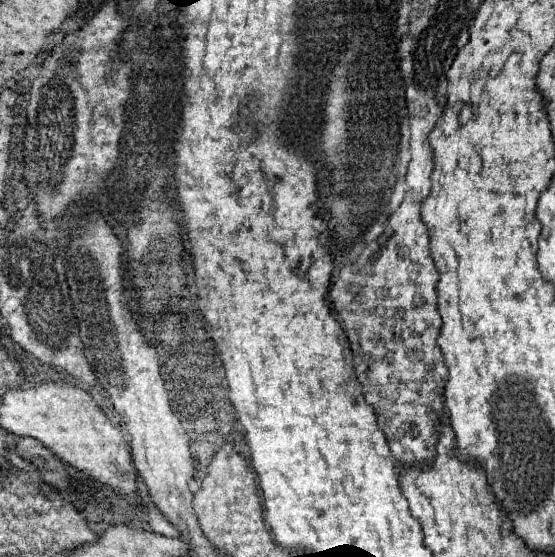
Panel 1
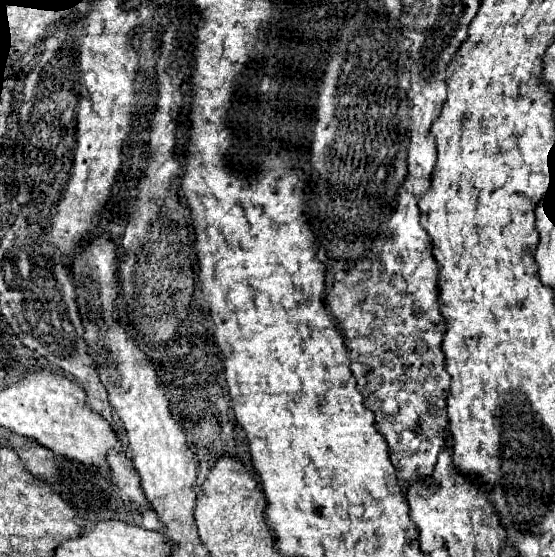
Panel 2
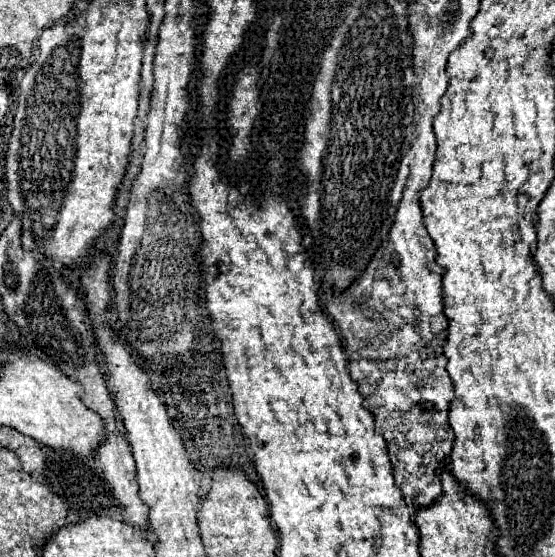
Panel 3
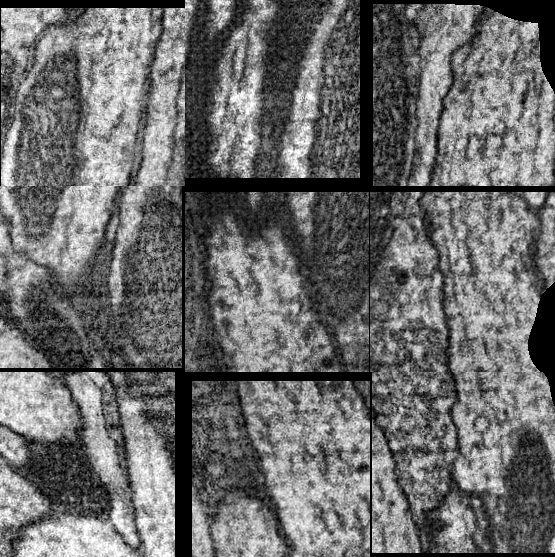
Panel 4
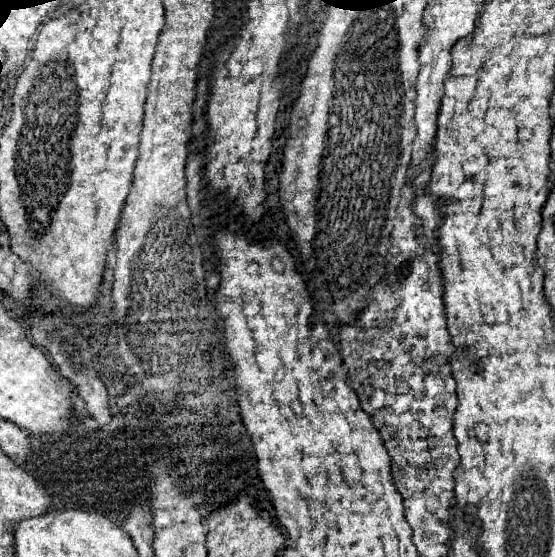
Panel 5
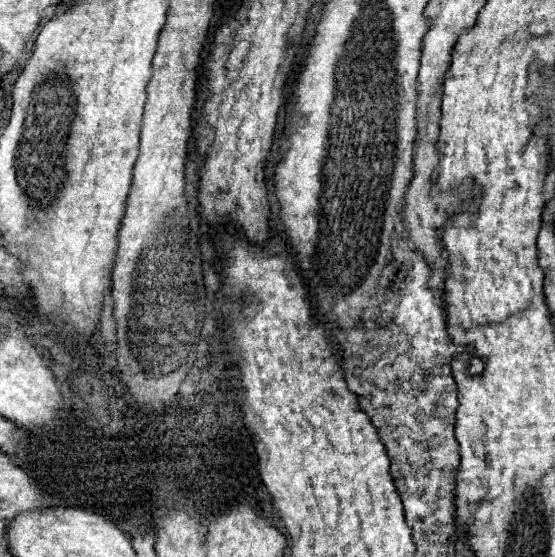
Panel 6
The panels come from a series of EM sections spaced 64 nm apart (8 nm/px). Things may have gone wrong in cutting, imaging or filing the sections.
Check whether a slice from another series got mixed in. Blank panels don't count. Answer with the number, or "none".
none

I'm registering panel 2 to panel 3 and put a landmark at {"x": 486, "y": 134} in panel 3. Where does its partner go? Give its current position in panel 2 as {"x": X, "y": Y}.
{"x": 486, "y": 134}

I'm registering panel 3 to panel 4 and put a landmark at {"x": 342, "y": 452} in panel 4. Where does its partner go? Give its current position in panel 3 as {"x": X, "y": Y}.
{"x": 335, "y": 442}

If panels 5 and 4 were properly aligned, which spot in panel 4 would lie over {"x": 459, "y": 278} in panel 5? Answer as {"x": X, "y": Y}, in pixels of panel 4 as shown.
{"x": 459, "y": 283}

